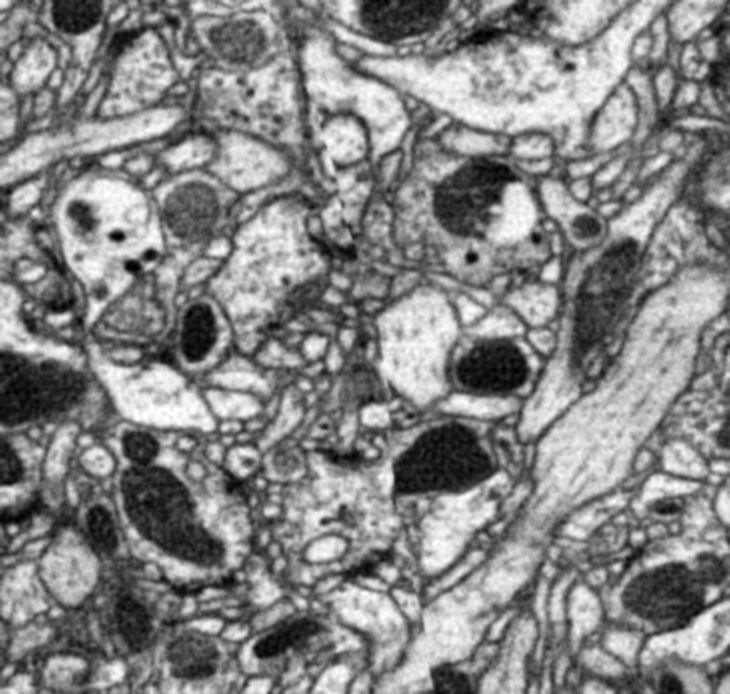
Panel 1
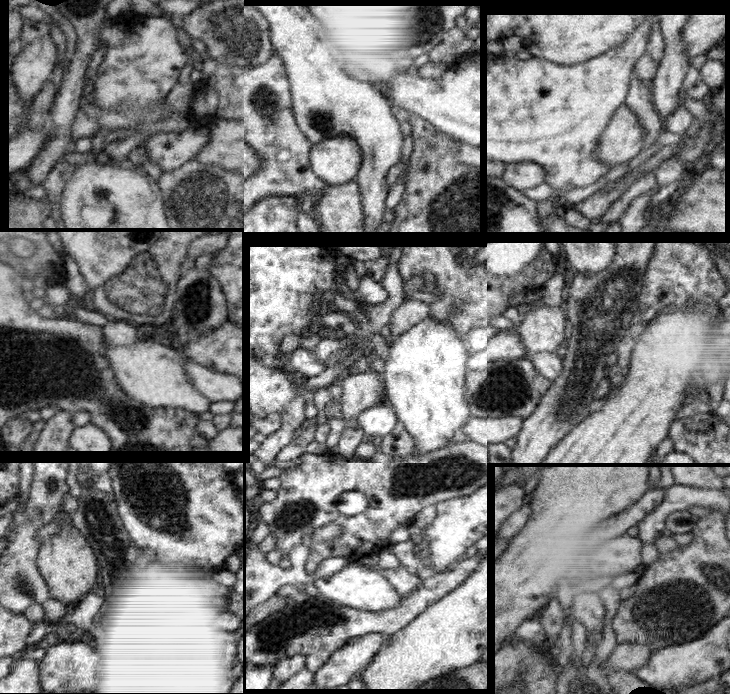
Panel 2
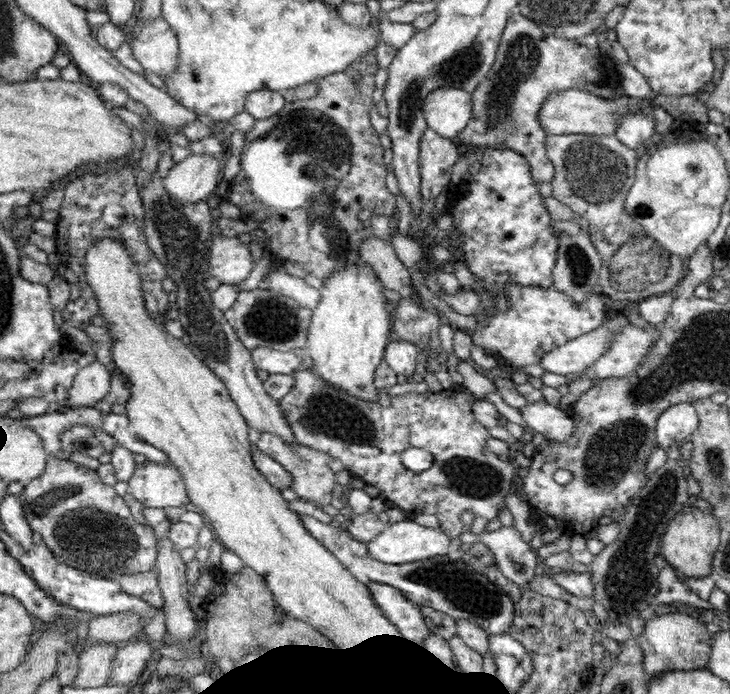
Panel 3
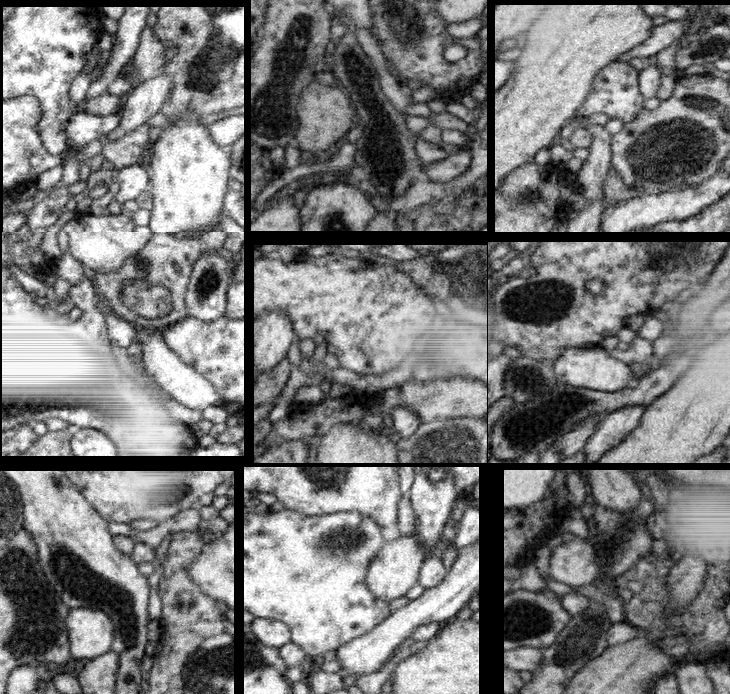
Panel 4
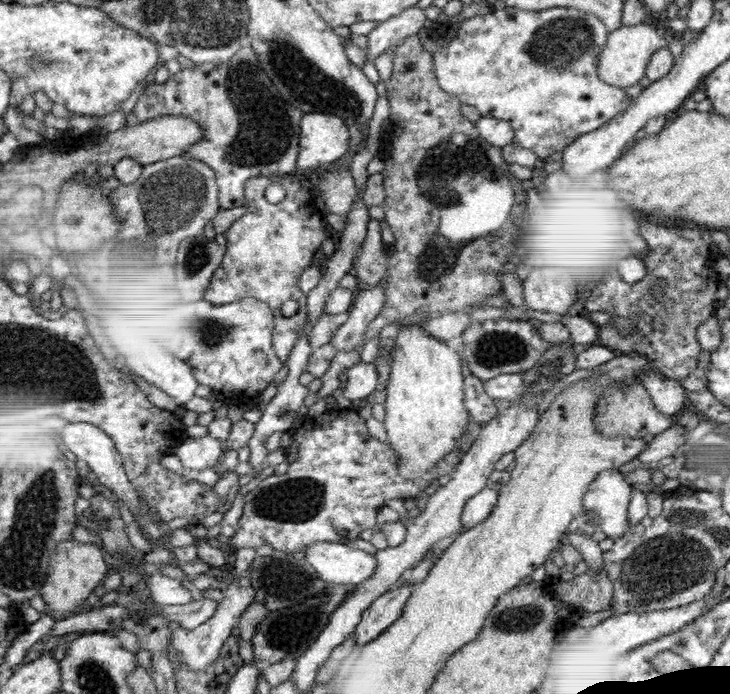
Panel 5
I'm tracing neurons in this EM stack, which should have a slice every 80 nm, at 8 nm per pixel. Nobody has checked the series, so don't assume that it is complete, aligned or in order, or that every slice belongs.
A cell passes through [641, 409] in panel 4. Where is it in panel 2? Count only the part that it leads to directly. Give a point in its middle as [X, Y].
[343, 666]

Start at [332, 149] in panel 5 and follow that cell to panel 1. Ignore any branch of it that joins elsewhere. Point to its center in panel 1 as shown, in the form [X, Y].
[343, 141]

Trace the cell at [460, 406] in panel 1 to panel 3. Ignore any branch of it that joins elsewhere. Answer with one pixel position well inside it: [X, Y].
[269, 361]

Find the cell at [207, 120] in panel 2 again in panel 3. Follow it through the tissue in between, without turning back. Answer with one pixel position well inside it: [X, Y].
[529, 65]

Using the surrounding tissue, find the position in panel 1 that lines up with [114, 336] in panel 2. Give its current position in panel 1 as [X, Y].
[119, 357]

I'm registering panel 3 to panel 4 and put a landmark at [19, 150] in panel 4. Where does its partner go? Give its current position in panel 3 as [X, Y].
[514, 332]

